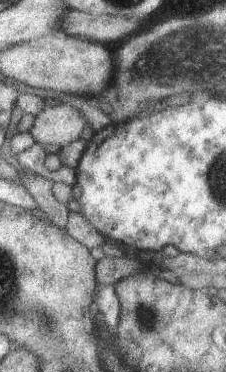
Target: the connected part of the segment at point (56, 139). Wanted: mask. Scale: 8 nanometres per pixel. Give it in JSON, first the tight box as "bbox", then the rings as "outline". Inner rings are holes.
{"bbox":[30,103,87,148],"outline":[[[67,103],[43,109],[34,119],[30,129],[32,141],[63,148],[77,140],[87,127],[87,117],[79,109]]]}

